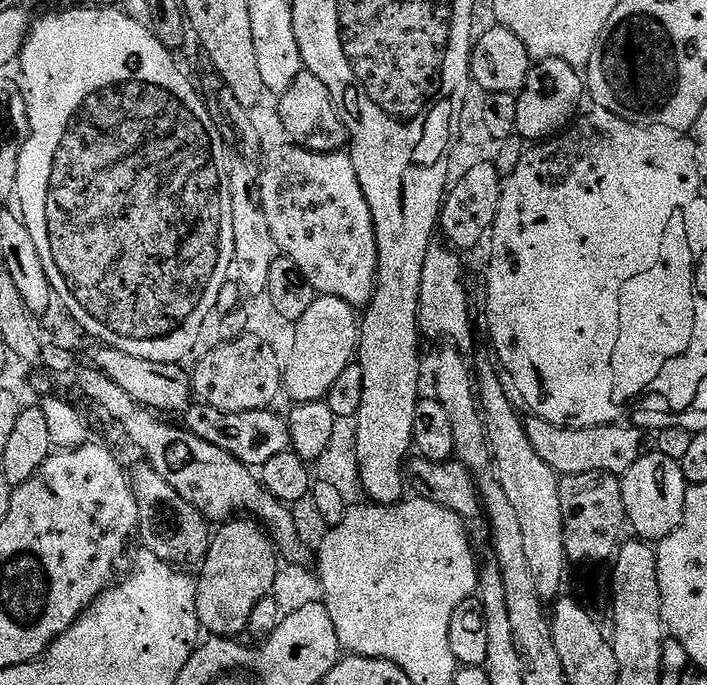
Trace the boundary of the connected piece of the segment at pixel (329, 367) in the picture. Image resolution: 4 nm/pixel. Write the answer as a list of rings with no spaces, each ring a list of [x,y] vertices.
[[[317,295],[314,306],[310,306],[310,310],[306,310],[306,314],[302,314],[302,318],[295,321],[294,328],[296,333],[292,336],[292,353],[289,354],[288,360],[286,356],[286,363],[282,368],[283,385],[287,389],[297,388],[295,399],[301,404],[324,400],[330,386],[334,386],[335,380],[342,375],[342,370],[346,370],[346,366],[353,363],[357,355],[360,343],[360,320],[357,309],[342,298]]]

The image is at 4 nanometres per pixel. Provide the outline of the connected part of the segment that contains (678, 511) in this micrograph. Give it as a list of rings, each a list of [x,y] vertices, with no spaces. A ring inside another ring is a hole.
[[[655,450],[649,451],[630,470],[626,470],[620,477],[622,486],[622,502],[624,514],[637,537],[649,542],[664,540],[672,531],[680,525],[684,517],[686,506],[686,494],[689,490],[689,482],[682,474],[679,460],[666,458],[666,454]]]

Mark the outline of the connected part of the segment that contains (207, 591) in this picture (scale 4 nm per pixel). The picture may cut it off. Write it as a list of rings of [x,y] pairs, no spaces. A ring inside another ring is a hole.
[[[232,518],[221,523],[211,537],[208,554],[199,565],[196,613],[201,629],[216,638],[236,638],[247,629],[250,613],[270,595],[278,567],[277,545],[255,519]]]

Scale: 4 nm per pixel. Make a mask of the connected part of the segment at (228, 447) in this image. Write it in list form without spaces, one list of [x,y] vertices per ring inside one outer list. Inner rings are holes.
[[[199,402],[193,403],[182,413],[183,427],[187,428],[202,442],[210,442],[210,446],[218,446],[218,450],[226,450],[238,462],[247,464],[253,470],[263,468],[270,458],[278,458],[278,454],[289,451],[292,439],[288,433],[288,422],[276,410],[254,410],[230,414],[222,410],[214,410]]]

